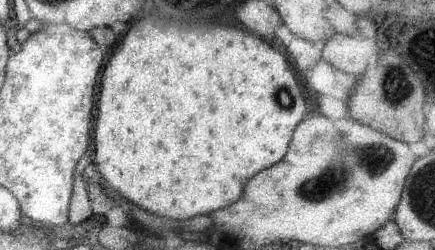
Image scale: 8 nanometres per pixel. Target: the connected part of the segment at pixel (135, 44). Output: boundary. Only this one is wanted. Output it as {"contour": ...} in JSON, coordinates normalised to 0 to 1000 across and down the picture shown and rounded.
{"contour":[[[338,64],[313,72],[297,92],[297,112],[278,168],[262,188],[262,208],[246,220],[241,260],[228,296],[223,380],[218,388],[218,444],[209,580],[223,716],[239,744],[269,760],[292,808],[359,864],[389,872],[389,880],[425,880],[444,864],[478,860],[490,840],[526,824],[540,808],[568,736],[577,700],[616,672],[651,632],[671,548],[678,504],[692,488],[701,444],[701,392],[683,320],[674,300],[671,256],[637,172],[600,156],[572,128],[531,104],[476,96],[434,96],[434,88],[393,88],[389,72]]]}

